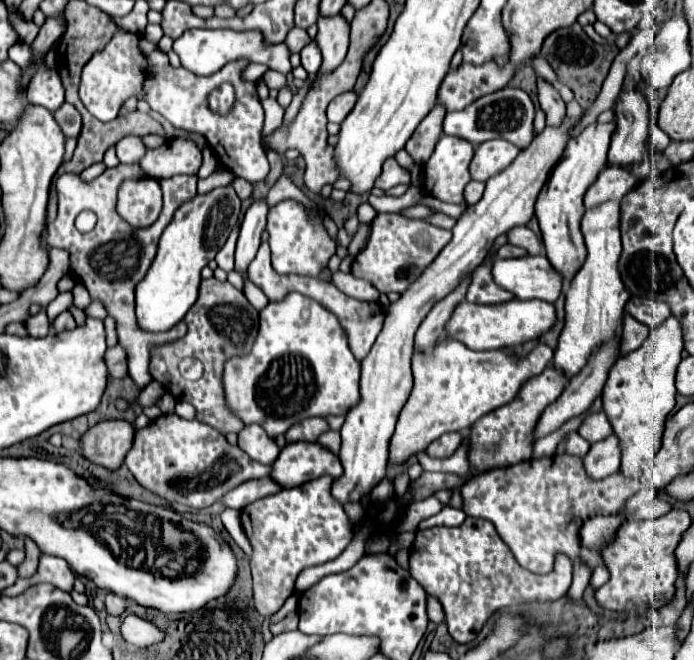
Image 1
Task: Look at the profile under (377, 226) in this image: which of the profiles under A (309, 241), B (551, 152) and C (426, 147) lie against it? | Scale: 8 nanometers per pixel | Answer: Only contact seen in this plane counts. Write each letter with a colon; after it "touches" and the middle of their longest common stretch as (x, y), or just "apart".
A: apart
B: touches (429, 265)
C: apart

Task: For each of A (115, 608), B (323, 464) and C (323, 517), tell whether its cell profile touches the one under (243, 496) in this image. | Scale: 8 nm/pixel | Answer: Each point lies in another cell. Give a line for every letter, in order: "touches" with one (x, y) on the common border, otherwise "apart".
A: apart
B: touches (275, 482)
C: touches (260, 498)

